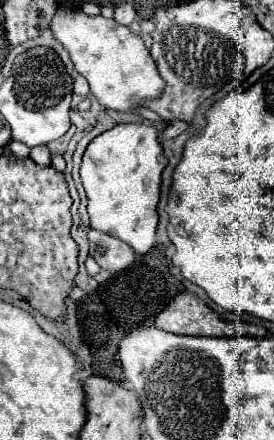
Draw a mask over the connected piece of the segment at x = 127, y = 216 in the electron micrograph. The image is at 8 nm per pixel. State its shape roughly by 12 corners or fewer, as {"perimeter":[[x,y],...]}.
{"perimeter":[[116,124],[82,158],[90,228],[156,246],[156,130]]}

